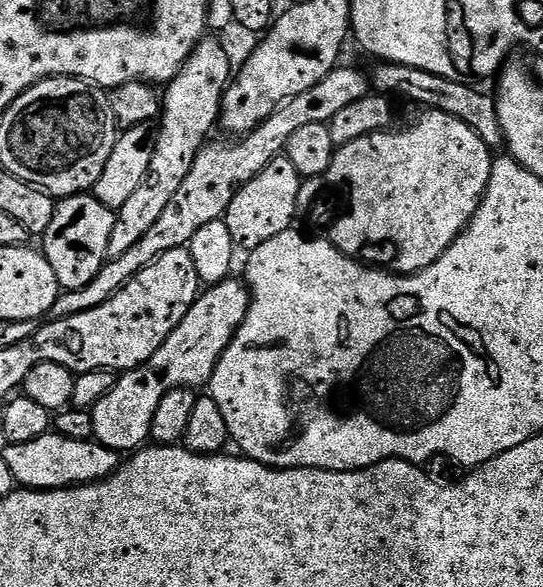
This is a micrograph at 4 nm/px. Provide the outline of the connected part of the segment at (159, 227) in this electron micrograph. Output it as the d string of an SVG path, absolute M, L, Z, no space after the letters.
M334 68L331 73L324 75L324 79L320 79L320 83L316 83L316 87L308 87L308 91L283 101L275 113L264 119L264 123L260 123L251 133L234 139L238 141L231 145L226 141L214 140L203 145L196 155L196 163L192 163L192 171L188 171L188 179L184 179L180 191L172 195L172 203L164 207L164 215L156 219L156 223L149 228L148 235L144 235L144 239L140 239L136 247L130 247L119 257L107 260L92 283L82 289L63 292L60 303L52 310L53 320L59 321L72 315L80 315L92 307L100 307L113 293L123 289L142 268L164 255L164 251L189 246L200 227L207 226L213 220L225 218L234 194L249 181L256 179L256 175L260 175L260 171L264 171L268 163L280 156L288 139L292 139L298 128L305 127L307 123L325 125L333 117L340 115L344 107L371 96L372 81L367 74L365 77L358 69L342 68Z

